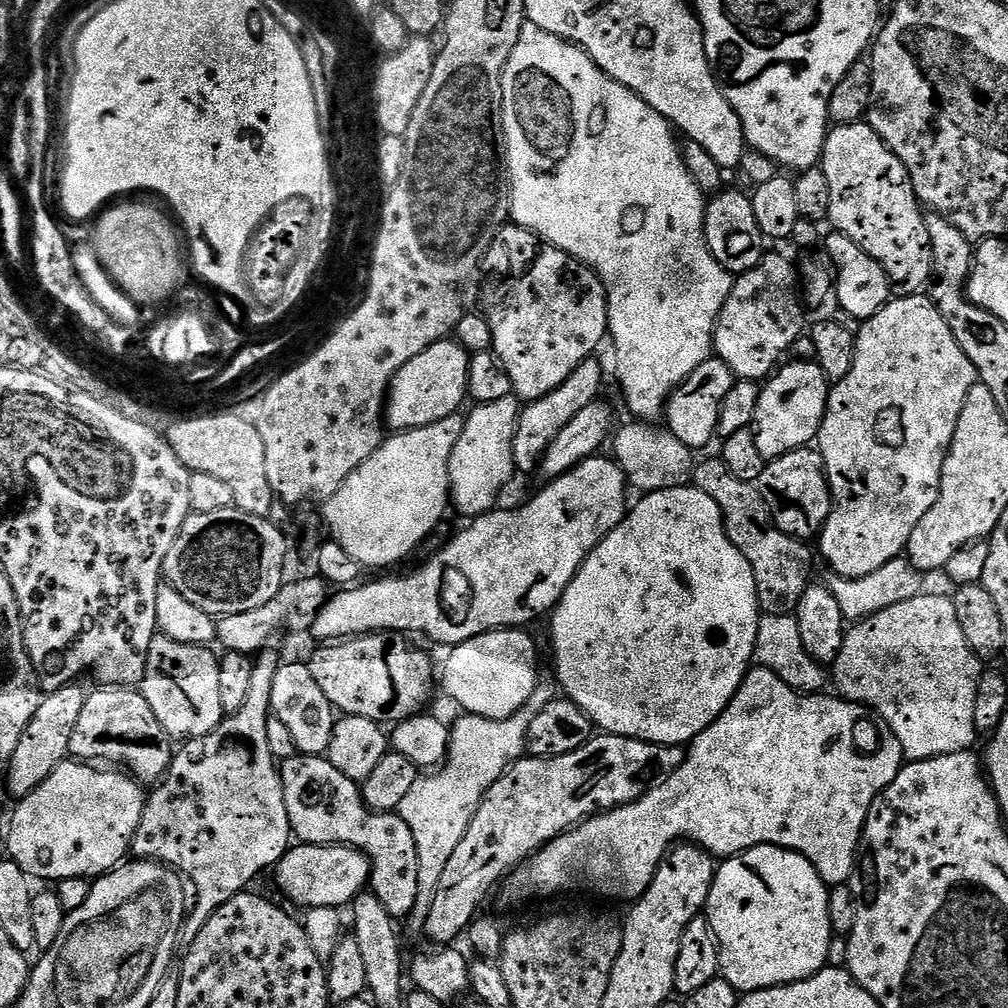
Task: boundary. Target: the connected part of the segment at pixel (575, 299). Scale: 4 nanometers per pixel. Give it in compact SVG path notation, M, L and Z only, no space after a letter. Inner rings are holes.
M509 222L494 238L482 265L486 275L480 289L479 307L490 326L492 351L510 374L517 400L537 400L562 386L582 361L589 359L608 336L608 292L591 268L552 244L543 243L522 225Z

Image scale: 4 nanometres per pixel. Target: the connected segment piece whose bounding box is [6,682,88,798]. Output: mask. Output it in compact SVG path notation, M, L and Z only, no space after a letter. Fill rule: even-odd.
M73 682L47 693L38 706L38 714L30 718L30 726L22 734L22 742L18 742L18 750L14 750L14 758L10 762L6 779L8 779L8 792L15 798L30 795L58 765L64 763L70 756L70 738L74 734L74 726L82 714L82 706L86 706L88 692L80 689L79 683Z

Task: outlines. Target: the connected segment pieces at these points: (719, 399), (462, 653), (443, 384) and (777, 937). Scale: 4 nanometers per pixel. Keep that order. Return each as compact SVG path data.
M719 358L702 362L702 366L698 366L698 370L694 370L694 374L690 374L690 378L686 378L686 382L682 382L669 396L666 405L667 431L691 450L704 448L712 439L717 439L718 414L722 414L722 404L726 402L726 394L730 394L733 383L734 377L726 362Z
M524 630L483 632L455 645L444 664L444 692L467 715L505 720L519 712L538 687L536 644Z
M455 339L434 342L418 358L406 362L402 370L392 379L386 401L386 424L396 432L407 432L410 428L430 426L434 422L445 422L460 407L468 395L468 362L470 353Z
M763 844L757 848L746 850L740 853L739 856L727 857L717 867L716 877L712 883L712 889L708 895L706 905L706 915L716 935L716 945L720 947L720 972L723 979L729 980L737 992L747 994L749 992L761 992L764 988L777 988L783 984L793 984L799 980L810 978L815 972L821 972L828 963L828 951L834 935L830 920L830 910L828 909L829 891L829 885L824 883L824 879L818 874L818 870L814 870L814 866L810 862L806 862L806 858L802 858L802 854L797 852L791 852L773 844Z

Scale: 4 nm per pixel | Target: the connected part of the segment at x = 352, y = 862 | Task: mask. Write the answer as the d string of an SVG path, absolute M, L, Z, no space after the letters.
M301 844L288 849L274 869L276 884L304 910L316 907L343 909L369 887L372 866L355 848L326 844Z

